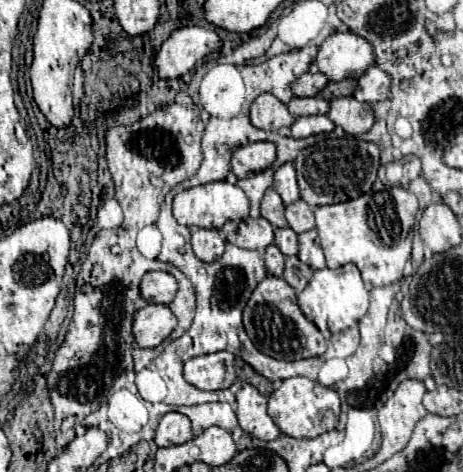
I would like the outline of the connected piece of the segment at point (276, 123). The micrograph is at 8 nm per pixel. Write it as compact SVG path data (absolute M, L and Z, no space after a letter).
M260 94L254 100L250 108L250 120L260 130L280 130L294 124L294 116L288 112L286 104L272 94Z

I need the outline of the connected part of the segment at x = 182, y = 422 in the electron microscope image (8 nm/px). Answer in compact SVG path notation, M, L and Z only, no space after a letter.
M168 412L162 416L158 428L156 428L156 444L158 446L176 446L192 440L192 428L190 420L180 412Z

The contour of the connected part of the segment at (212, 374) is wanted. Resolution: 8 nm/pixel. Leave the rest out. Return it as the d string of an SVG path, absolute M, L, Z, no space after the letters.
M214 352L192 358L184 364L184 378L200 390L228 388L236 382L234 354Z

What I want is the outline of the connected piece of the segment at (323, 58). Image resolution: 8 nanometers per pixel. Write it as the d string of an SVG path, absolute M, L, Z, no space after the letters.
M334 32L320 46L314 62L334 82L360 78L374 64L374 48L358 34Z

